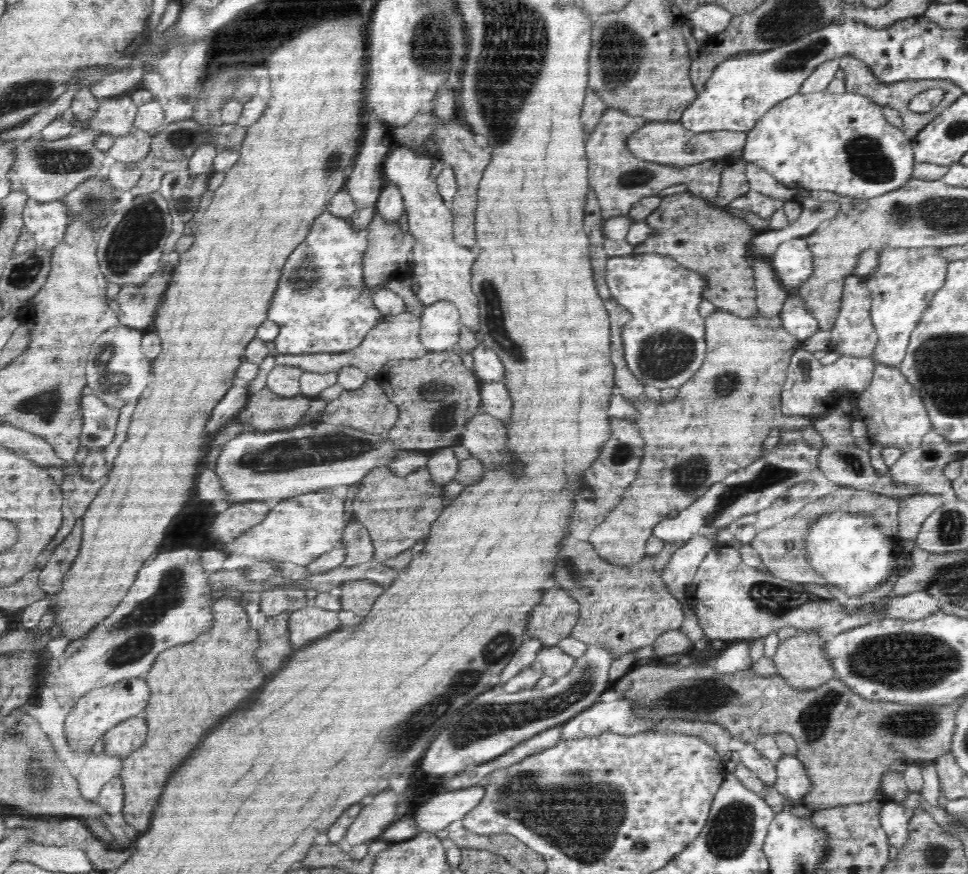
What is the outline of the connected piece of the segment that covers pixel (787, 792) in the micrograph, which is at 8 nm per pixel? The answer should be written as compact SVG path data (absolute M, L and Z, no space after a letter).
M784 755L774 762L776 766L776 784L778 793L786 800L794 801L794 804L803 804L804 796L812 788L812 781L806 775L806 769L796 755Z

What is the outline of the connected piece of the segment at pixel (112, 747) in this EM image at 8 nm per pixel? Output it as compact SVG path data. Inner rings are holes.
M142 714L122 720L104 734L104 752L110 756L120 756L120 759L131 756L130 752L134 748L140 748L144 744L146 730L148 728Z

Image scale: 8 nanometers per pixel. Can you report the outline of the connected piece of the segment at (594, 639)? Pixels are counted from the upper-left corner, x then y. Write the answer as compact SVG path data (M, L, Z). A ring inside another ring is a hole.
M568 536L562 544L562 550L560 550L560 556L558 556L558 566L556 566L556 572L554 572L554 578L560 582L560 586L568 592L570 597L576 599L579 604L579 616L577 623L574 625L571 636L576 640L583 642L588 645L606 645L610 651L612 651L612 657L618 658L619 656L635 652L639 648L644 646L652 645L654 640L658 638L664 632L669 630L676 630L682 626L684 620L684 611L683 611L683 602L676 600L670 593L669 588L666 588L665 582L662 580L661 574L663 573L664 567L670 562L674 551L676 550L676 545L671 542L665 543L663 549L659 554L655 556L645 556L645 558L638 562L638 564L628 564L628 566L622 566L620 564L608 563L606 560L603 560L596 552L596 549L593 547L593 544L588 544L588 542L580 542L580 540L574 540L572 536Z

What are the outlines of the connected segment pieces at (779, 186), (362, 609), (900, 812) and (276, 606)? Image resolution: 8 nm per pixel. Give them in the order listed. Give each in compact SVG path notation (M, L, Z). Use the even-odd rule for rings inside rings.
M748 162L745 169L750 189L776 199L788 200L798 197L799 190L788 188L785 184L778 182L772 174L757 164Z
M352 580L341 584L336 592L341 598L341 610L354 612L356 616L366 616L376 598L384 594L384 588L370 580Z
M889 800L880 810L881 828L886 832L890 846L900 851L904 848L909 835L909 818L899 802Z
M274 587L260 591L259 606L267 617L284 611L295 611L304 608L309 603L311 601L306 597L305 589L300 587Z

